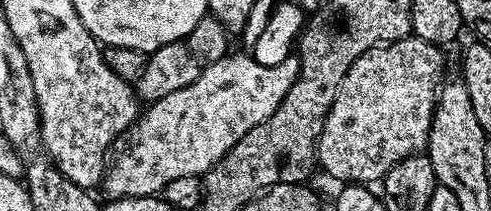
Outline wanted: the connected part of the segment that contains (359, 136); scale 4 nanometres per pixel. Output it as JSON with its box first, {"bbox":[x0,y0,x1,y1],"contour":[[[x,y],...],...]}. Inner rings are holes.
{"bbox":[316,35,444,186],"contour":[[[409,35],[394,44],[383,44],[365,52],[344,74],[336,98],[326,115],[322,133],[316,149],[316,164],[334,180],[346,184],[367,186],[381,181],[383,176],[404,158],[427,151],[430,138],[430,124],[434,120],[436,90],[444,83],[442,76],[442,52],[437,44],[429,44],[416,35]]]}

